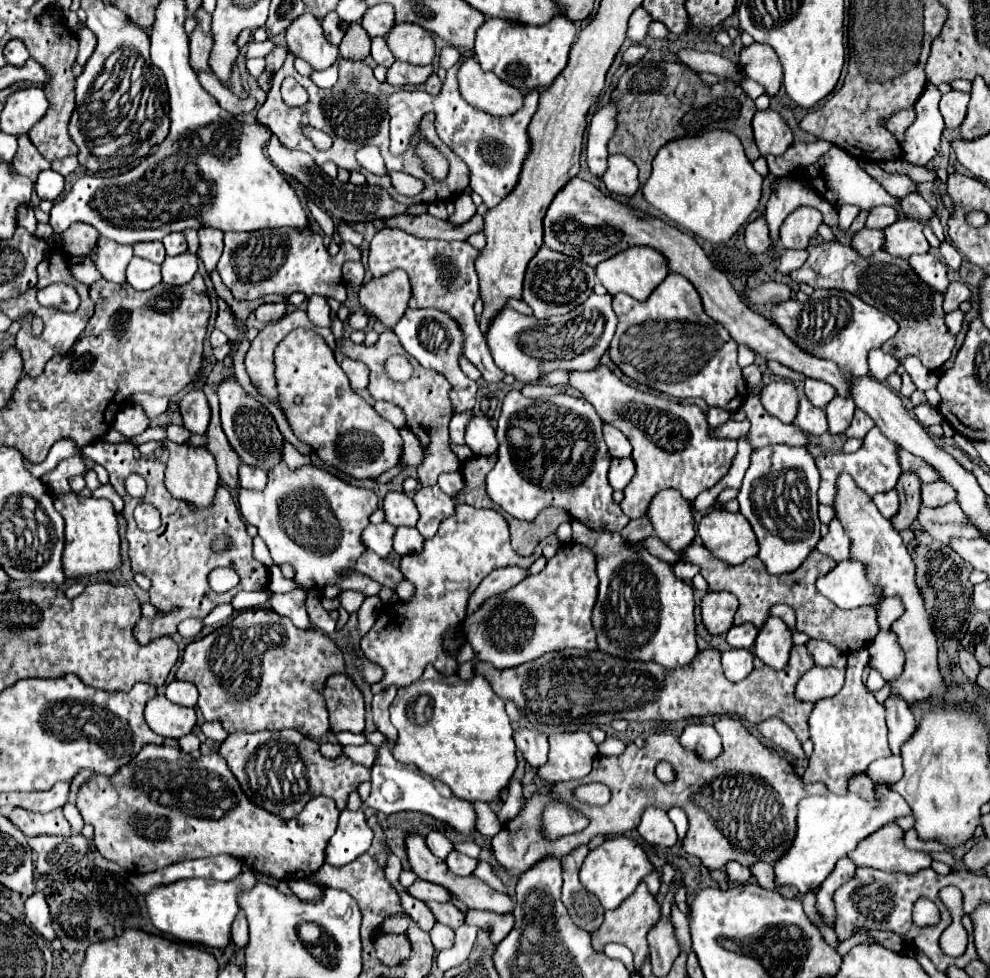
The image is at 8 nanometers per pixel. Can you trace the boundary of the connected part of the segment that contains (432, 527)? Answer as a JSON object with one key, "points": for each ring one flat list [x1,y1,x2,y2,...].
{"points":[[438,485,434,487,420,487,414,495,414,503,420,511,420,519,416,529,422,533,424,539,436,535,438,525,454,513,454,501,448,497]]}

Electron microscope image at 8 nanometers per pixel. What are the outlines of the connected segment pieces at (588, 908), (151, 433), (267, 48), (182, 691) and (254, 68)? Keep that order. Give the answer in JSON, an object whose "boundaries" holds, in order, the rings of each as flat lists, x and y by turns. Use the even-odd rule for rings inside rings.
{"boundaries":[[[580,845,562,859,562,869,564,869,562,903,568,909,572,921,584,931,592,933,604,921,604,909,600,907,600,903,596,903,596,899,592,899,592,895,588,895,588,891,584,891,584,887,580,887,578,871,586,855,588,855,588,845]],[[148,427,142,435,138,435,136,439,128,439,128,441,132,441,132,443,144,443,144,441,150,441,150,439,166,441,166,429,164,427]],[[266,39,264,43,256,43,256,41,252,41,252,43,248,45,248,53,246,53,246,57,266,57,274,47,276,47,276,43,270,41,270,39]],[[172,681,166,687,166,697,176,703,176,705,184,705,184,707,196,707,198,701,198,691,192,683,184,683,184,681]],[[264,58,249,59,246,61,246,68,249,74,255,79,258,79,259,75,265,70,265,65]]]}

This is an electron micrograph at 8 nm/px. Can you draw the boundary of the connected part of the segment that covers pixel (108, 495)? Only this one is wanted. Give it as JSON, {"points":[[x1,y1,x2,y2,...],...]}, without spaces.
{"points":[[102,485,102,487,98,487,96,491,92,491,92,497,100,497,100,499,108,499,112,505,114,505,114,509,116,509,116,513,122,513,122,499,120,499,120,495,114,491,114,487,112,485]]}

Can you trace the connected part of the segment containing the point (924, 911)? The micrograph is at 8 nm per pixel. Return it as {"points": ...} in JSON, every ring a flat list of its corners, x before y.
{"points":[[918,899,916,907,914,907,914,921,918,925,934,925,940,921,940,913,932,901]]}

